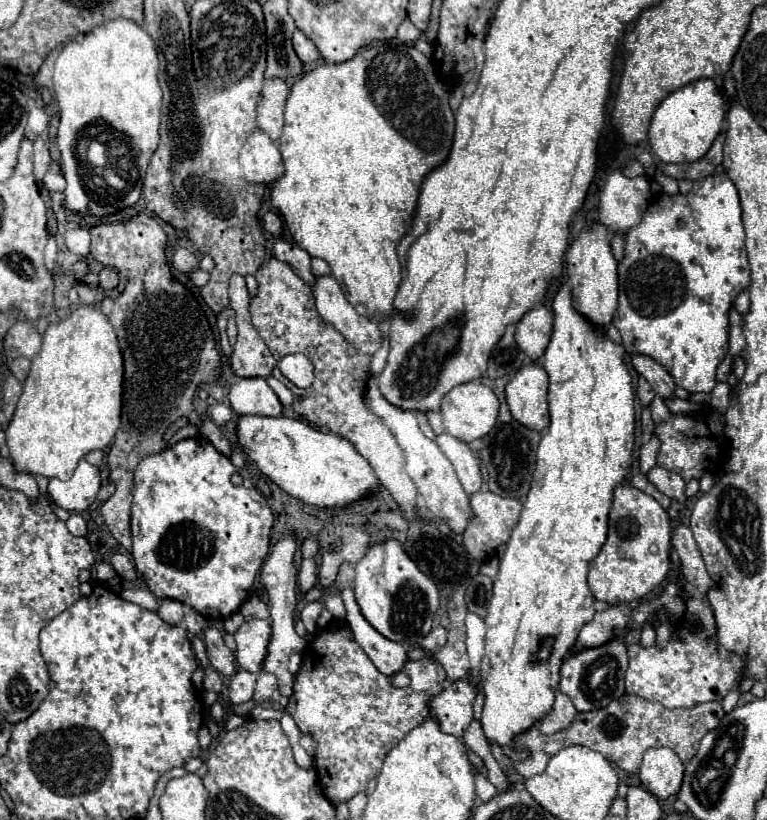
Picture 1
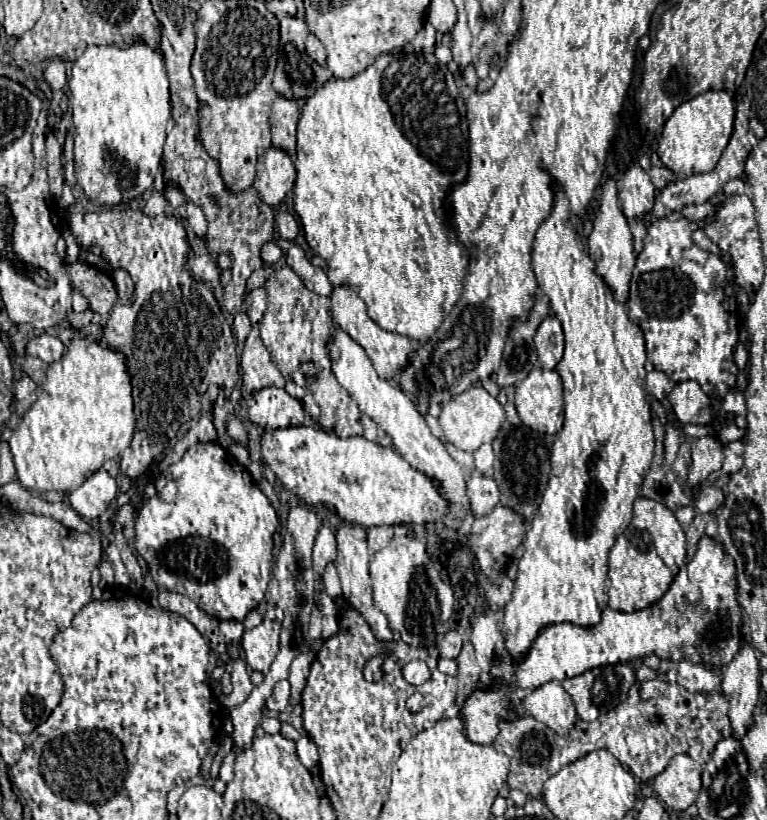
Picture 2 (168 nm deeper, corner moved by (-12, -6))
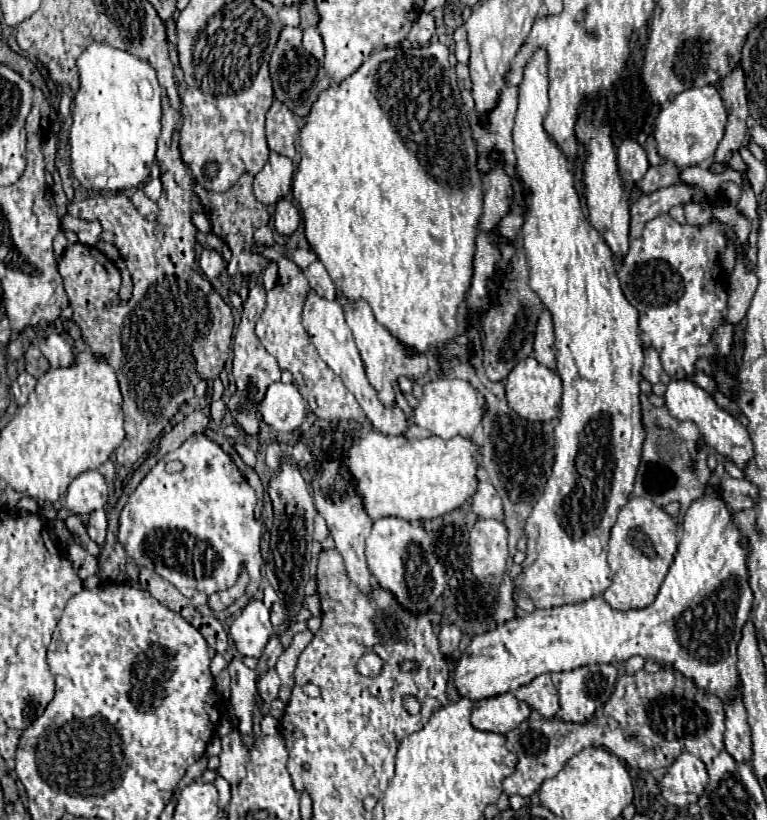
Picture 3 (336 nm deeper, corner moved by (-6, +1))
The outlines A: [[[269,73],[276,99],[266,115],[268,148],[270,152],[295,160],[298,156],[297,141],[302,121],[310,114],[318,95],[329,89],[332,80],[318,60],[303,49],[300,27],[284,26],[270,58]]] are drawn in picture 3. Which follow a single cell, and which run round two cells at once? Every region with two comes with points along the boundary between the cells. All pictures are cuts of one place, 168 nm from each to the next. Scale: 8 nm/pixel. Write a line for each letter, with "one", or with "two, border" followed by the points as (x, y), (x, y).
A: two, border (276, 99), (281, 101), (301, 121)

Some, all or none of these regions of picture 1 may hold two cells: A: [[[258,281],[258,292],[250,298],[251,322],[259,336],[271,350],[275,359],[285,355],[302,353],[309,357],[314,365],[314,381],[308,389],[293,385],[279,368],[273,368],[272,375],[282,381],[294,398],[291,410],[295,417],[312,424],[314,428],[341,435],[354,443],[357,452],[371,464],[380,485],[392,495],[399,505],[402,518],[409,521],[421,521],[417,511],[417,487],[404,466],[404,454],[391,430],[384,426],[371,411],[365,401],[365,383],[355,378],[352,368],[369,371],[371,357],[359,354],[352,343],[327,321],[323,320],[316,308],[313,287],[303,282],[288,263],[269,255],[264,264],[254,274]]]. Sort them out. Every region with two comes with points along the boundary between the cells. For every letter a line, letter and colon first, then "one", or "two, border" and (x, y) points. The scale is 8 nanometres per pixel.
A: one

